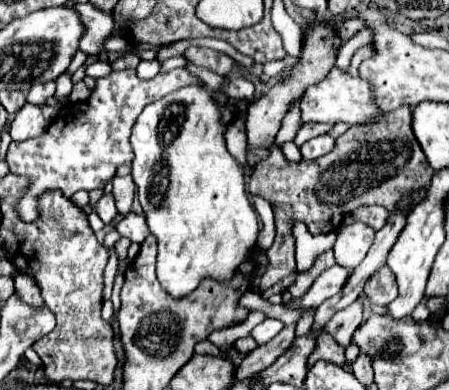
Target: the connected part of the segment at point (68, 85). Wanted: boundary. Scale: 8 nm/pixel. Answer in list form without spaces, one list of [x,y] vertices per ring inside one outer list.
[[[61,74],[61,76],[57,78],[56,82],[57,82],[57,88],[54,96],[66,97],[68,102],[70,102],[69,95],[73,88],[72,74]]]

